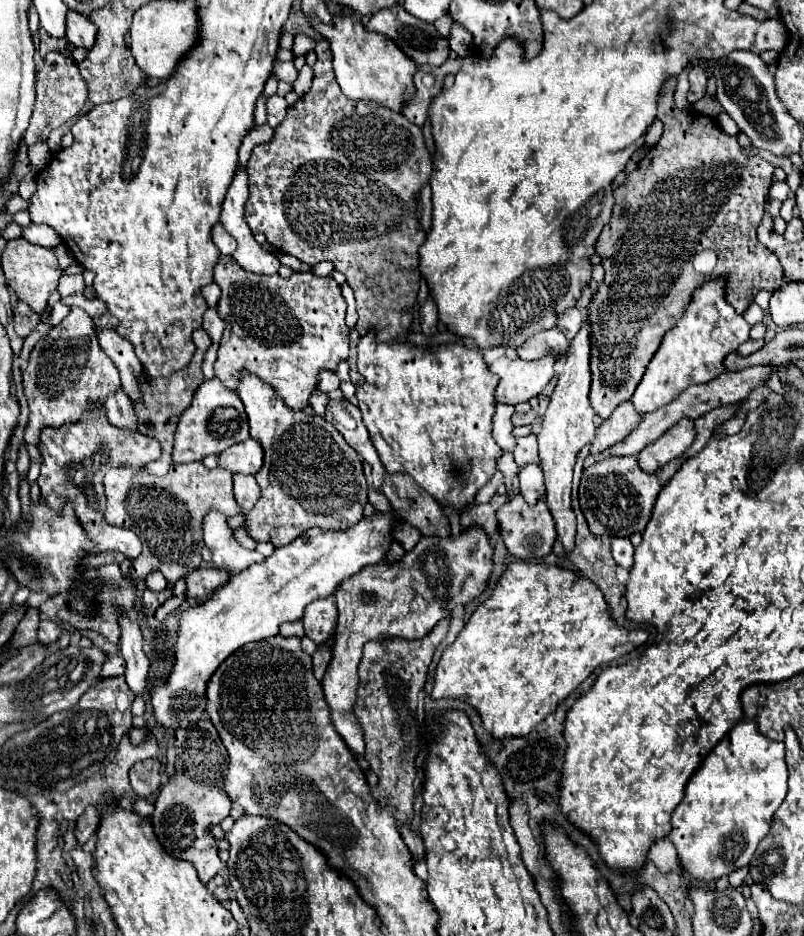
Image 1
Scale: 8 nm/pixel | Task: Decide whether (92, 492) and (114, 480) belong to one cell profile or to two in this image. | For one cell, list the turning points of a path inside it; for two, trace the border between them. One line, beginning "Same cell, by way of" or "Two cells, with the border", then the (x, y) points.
Two cells, with the border (131, 560), (141, 555), (142, 542), (132, 530), (114, 527), (104, 519), (106, 508), (104, 477), (113, 468), (123, 466), (142, 468)

